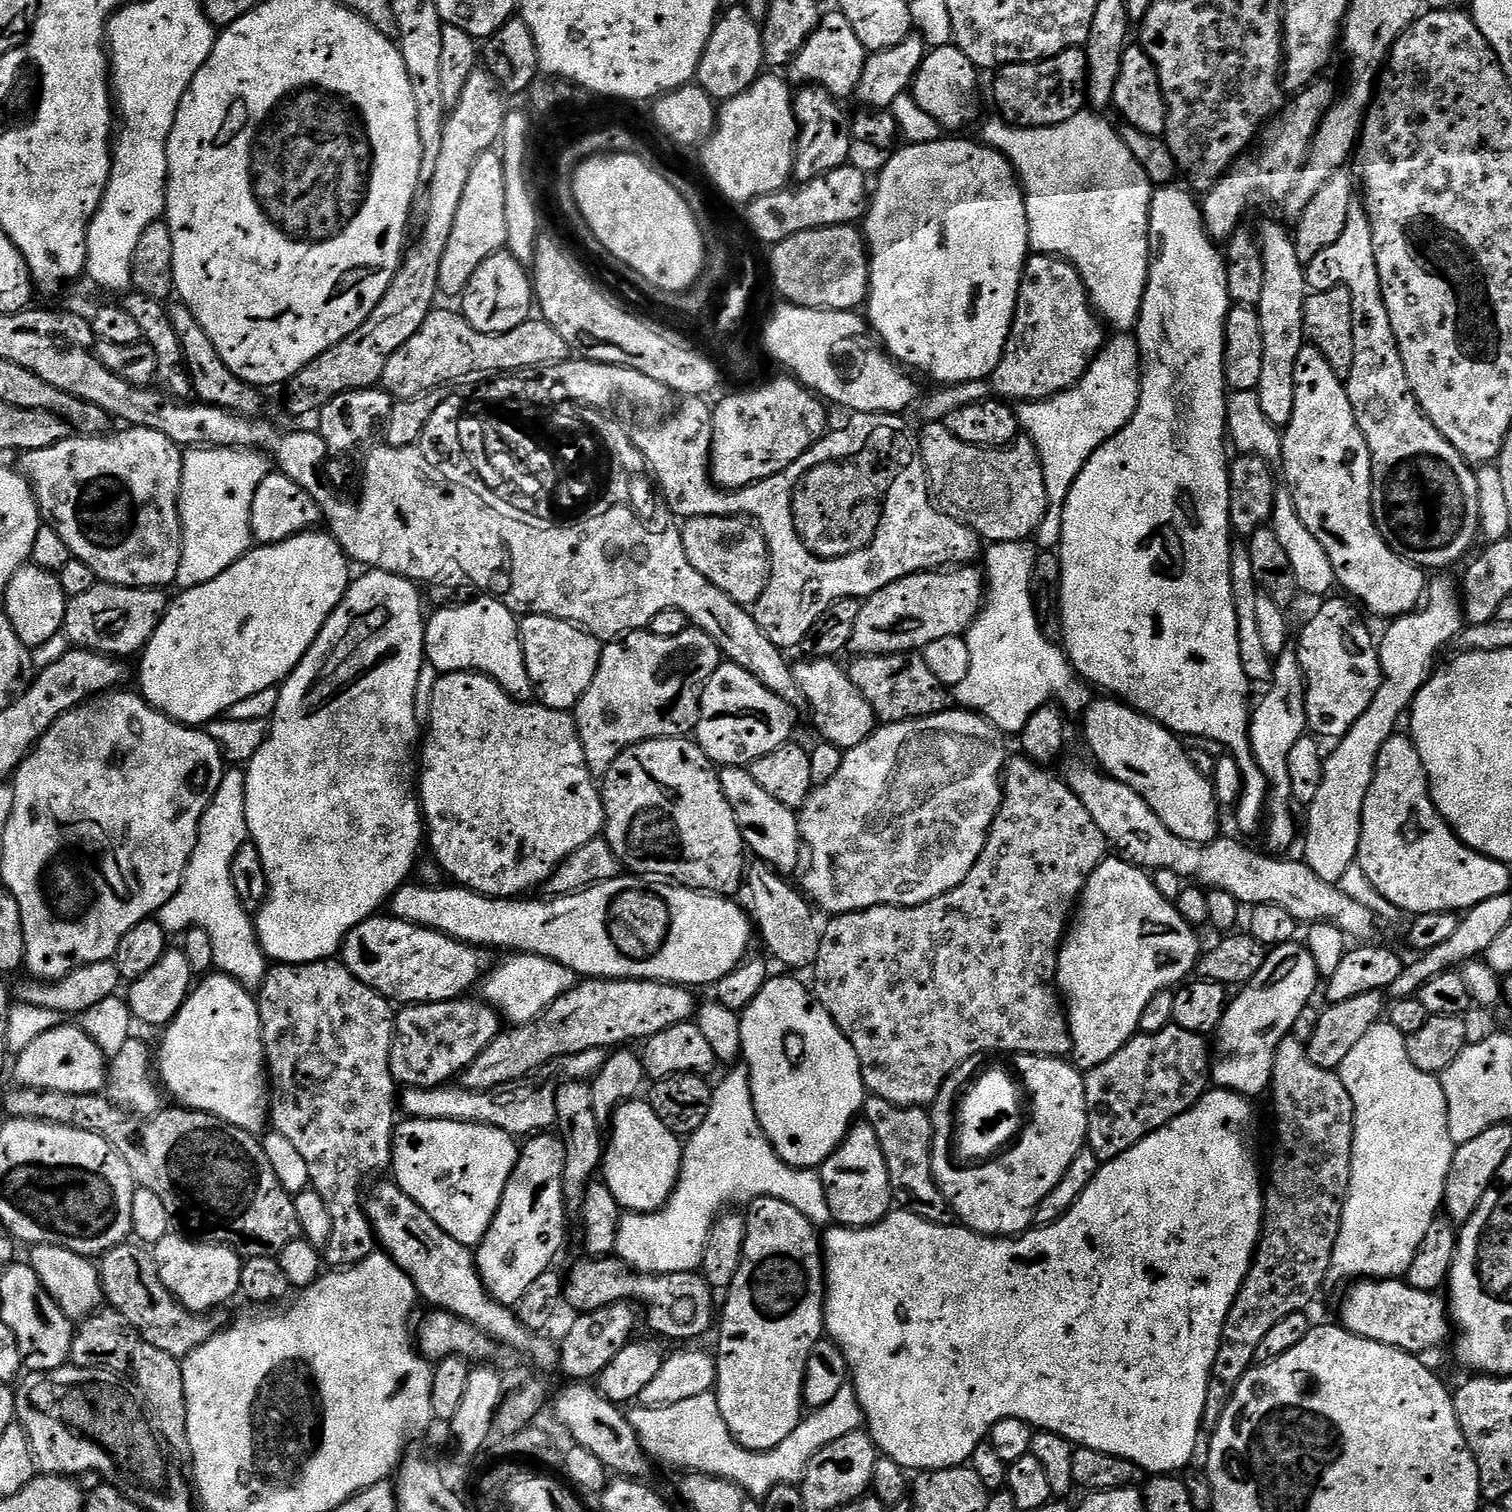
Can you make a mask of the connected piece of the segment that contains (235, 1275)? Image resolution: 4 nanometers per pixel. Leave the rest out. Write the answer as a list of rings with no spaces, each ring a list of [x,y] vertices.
[[[169,1234],[154,1246],[156,1269],[162,1278],[162,1286],[191,1312],[211,1313],[211,1308],[224,1304],[240,1291],[240,1266],[242,1257],[233,1248],[224,1244],[206,1244],[187,1235]]]

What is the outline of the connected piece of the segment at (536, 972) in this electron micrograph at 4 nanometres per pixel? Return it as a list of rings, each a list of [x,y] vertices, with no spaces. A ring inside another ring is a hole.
[[[516,954],[508,959],[512,960],[497,968],[495,965],[483,977],[482,989],[484,988],[485,996],[483,999],[512,1026],[529,1024],[533,1018],[545,1012],[562,993],[569,992],[578,980],[576,973],[569,972],[566,966],[553,964],[551,960],[541,956]]]

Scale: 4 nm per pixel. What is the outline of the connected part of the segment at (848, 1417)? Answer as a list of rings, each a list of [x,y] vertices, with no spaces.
[[[851,1383],[844,1384],[836,1397],[826,1402],[826,1406],[809,1411],[794,1434],[790,1434],[786,1442],[774,1446],[769,1452],[746,1450],[732,1437],[711,1391],[673,1405],[636,1406],[631,1411],[627,1413],[630,1426],[634,1426],[636,1437],[653,1461],[661,1460],[672,1468],[685,1468],[683,1471],[688,1474],[728,1480],[752,1498],[765,1498],[779,1484],[799,1485],[810,1458],[814,1458],[818,1450],[830,1446],[830,1442],[842,1438],[842,1434],[861,1431],[864,1424],[864,1411]]]

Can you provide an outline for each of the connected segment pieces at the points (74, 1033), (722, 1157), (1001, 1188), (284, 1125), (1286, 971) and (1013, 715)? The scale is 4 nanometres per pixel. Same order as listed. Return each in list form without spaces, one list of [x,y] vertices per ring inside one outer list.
[[[61,1026],[42,1034],[42,1038],[34,1038],[15,1060],[15,1083],[22,1088],[62,1090],[70,1094],[100,1094],[106,1088],[106,1057],[79,1026]]]
[[[740,1062],[727,1069],[728,1077],[712,1090],[710,1114],[706,1122],[687,1137],[680,1158],[680,1173],[670,1198],[656,1212],[628,1212],[621,1215],[615,1255],[637,1272],[695,1272],[703,1265],[706,1238],[714,1226],[716,1217],[726,1206],[747,1206],[760,1196],[782,1198],[790,1202],[798,1214],[806,1214],[811,1224],[828,1226],[833,1223],[830,1202],[826,1202],[826,1186],[815,1168],[792,1168],[774,1150],[766,1134],[760,1129],[758,1114],[752,1101],[752,1087],[748,1077],[748,1065]]]
[[[1022,1056],[1015,1057],[1016,1068],[1024,1079],[1022,1088],[1032,1095],[1032,1117],[1028,1125],[1024,1124],[1024,1144],[1012,1152],[1012,1156],[1004,1156],[1000,1164],[992,1164],[992,1168],[980,1168],[980,1172],[954,1172],[948,1168],[949,1156],[944,1156],[944,1140],[954,1140],[953,1133],[948,1129],[948,1115],[953,1115],[954,1108],[951,1104],[952,1096],[948,1092],[956,1092],[960,1088],[960,1072],[948,1076],[943,1090],[938,1094],[936,1103],[931,1105],[932,1117],[932,1169],[934,1178],[942,1190],[942,1194],[948,1199],[948,1207],[954,1213],[955,1219],[963,1227],[980,1232],[983,1236],[999,1236],[1001,1238],[1015,1238],[1031,1229],[1036,1218],[1036,1208],[1062,1182],[1066,1170],[1070,1170],[1070,1162],[1079,1152],[1086,1147],[1088,1138],[1088,1111],[1086,1110],[1086,1090],[1084,1089],[1084,1076],[1081,1069],[1067,1059],[1058,1056]]]
[[[335,959],[319,960],[313,964],[276,964],[269,967],[264,981],[258,985],[258,1003],[260,1005],[260,1025],[264,1039],[266,1071],[270,1077],[271,1127],[275,1132],[287,1138],[298,1149],[298,1154],[302,1154],[302,1158],[306,1161],[311,1191],[317,1192],[322,1198],[322,1202],[326,1202],[326,1210],[330,1210],[330,1242],[322,1245],[323,1263],[332,1270],[352,1268],[358,1262],[370,1258],[370,1254],[377,1251],[378,1248],[376,1234],[372,1231],[372,1223],[368,1221],[366,1185],[373,1178],[387,1173],[392,1167],[392,1133],[396,1131],[398,1123],[398,1108],[394,1103],[398,1094],[398,1085],[390,1074],[390,1050],[392,1049],[392,1030],[394,1027],[393,1005],[385,996],[379,996],[370,986],[366,986],[358,978],[354,978],[354,974],[350,974],[350,970]]]
[[[1300,942],[1279,944],[1265,955],[1262,970],[1254,974],[1248,983],[1239,989],[1240,992],[1231,997],[1228,1009],[1224,1012],[1222,1022],[1214,1033],[1214,1051],[1210,1056],[1210,1080],[1217,1089],[1225,1092],[1236,1092],[1239,1096],[1253,1098],[1259,1092],[1267,1093],[1272,1082],[1272,1063],[1278,1042],[1293,1031],[1292,1028],[1300,1020],[1308,999],[1322,984],[1322,977],[1310,950]]]
[[[1032,542],[987,545],[982,556],[985,564],[983,567],[986,569],[986,599],[984,607],[976,615],[976,621],[966,633],[970,646],[970,671],[954,690],[955,703],[957,700],[961,709],[985,716],[999,732],[1005,734],[1020,733],[1022,726],[1030,722],[1030,714],[1034,714],[1034,710],[1044,704],[1059,702],[1069,713],[1072,711],[1080,714],[1089,699],[1089,689],[1078,679],[1067,655],[1044,637],[1044,632],[1036,621],[1036,608],[1032,605],[1032,580],[1034,581],[1037,555],[1038,548]]]

